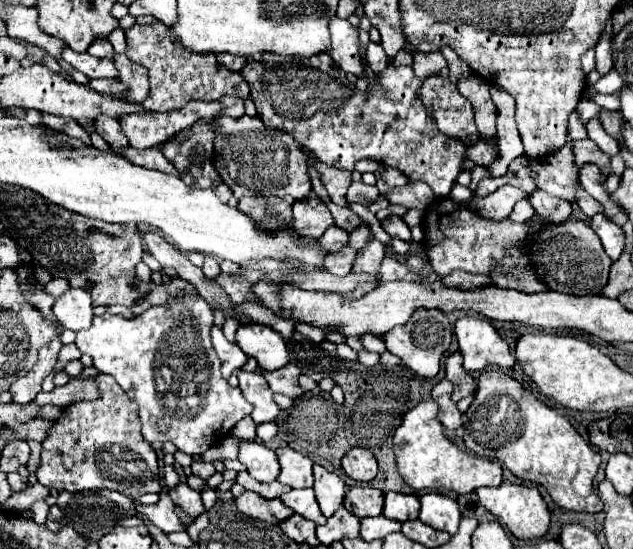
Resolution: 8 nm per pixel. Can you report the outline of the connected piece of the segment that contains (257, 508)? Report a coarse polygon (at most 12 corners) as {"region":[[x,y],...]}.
{"region":[[255,492],[235,500],[245,516],[277,524],[293,514],[279,498],[265,500]]}

